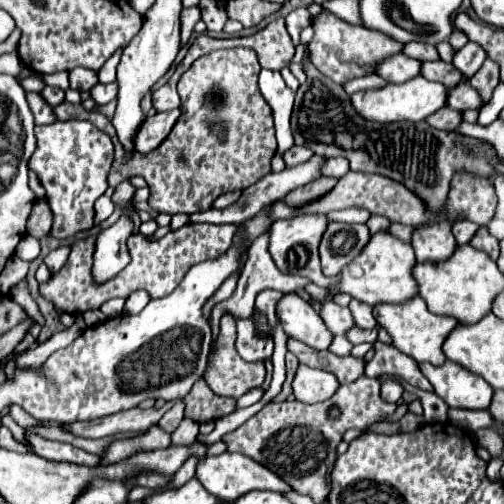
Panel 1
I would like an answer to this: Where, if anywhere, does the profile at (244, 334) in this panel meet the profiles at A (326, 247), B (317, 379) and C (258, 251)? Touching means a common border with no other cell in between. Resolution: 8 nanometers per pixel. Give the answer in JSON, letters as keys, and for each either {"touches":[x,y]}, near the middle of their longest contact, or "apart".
{"A":"apart","B":"apart","C":{"touches":[242,316]}}

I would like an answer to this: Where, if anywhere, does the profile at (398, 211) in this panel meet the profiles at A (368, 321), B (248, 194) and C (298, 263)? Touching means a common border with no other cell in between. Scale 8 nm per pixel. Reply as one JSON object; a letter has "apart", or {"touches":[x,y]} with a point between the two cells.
{"A":"apart","B":{"touches":[275,201]},"C":{"touches":[299,215]}}

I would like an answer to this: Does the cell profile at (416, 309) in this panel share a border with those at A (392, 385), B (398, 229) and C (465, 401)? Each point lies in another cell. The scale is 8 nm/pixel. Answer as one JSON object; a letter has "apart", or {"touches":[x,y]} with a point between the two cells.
{"A":"apart","B":"apart","C":{"touches":[432,364]}}

